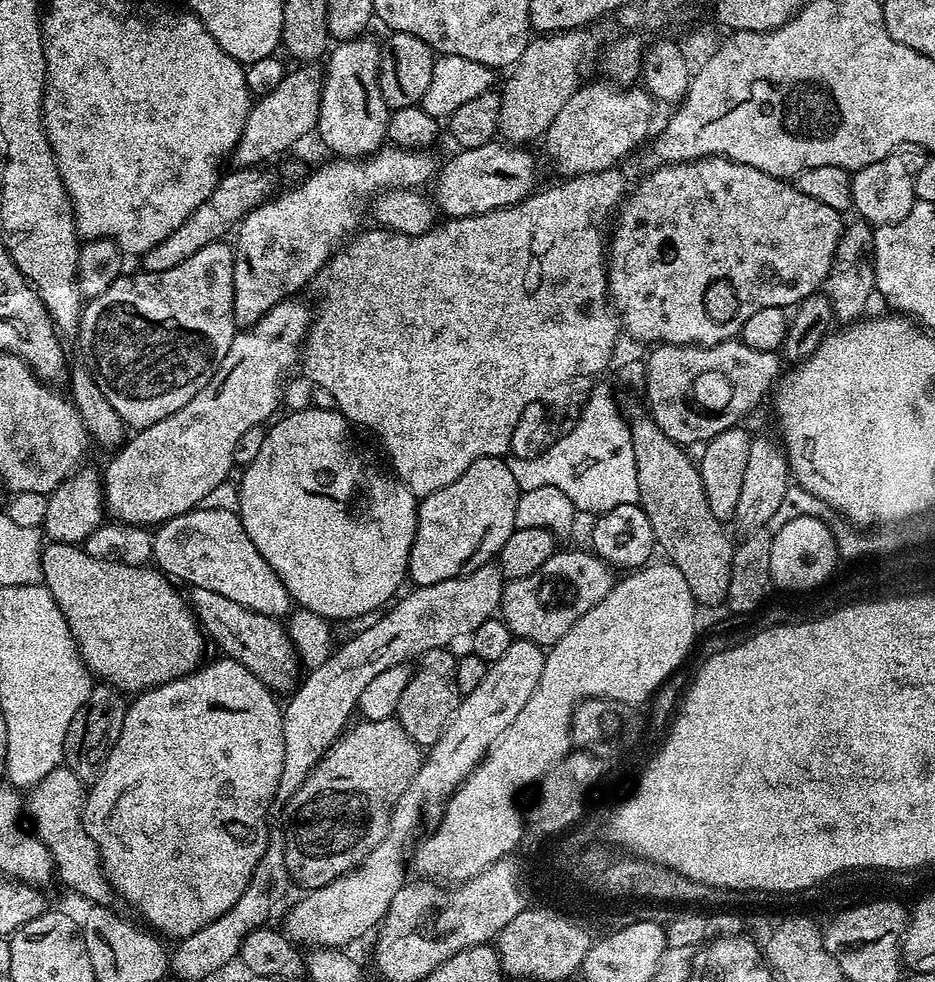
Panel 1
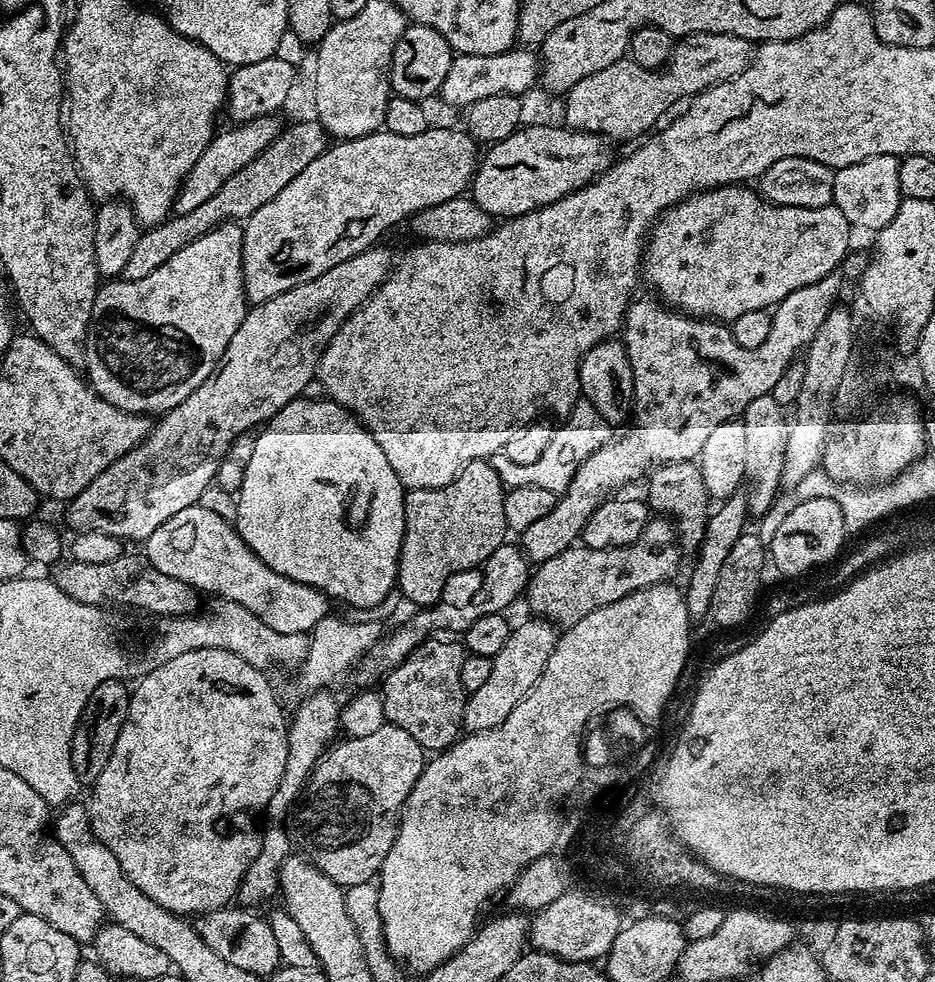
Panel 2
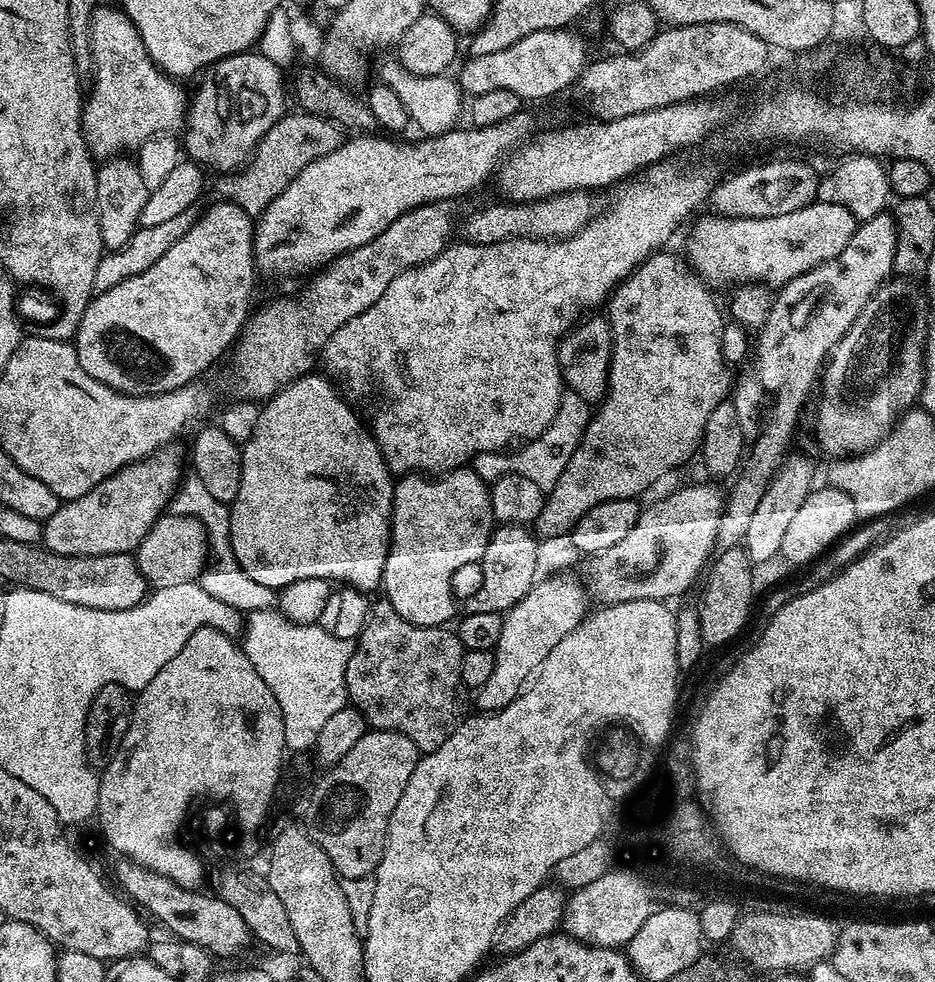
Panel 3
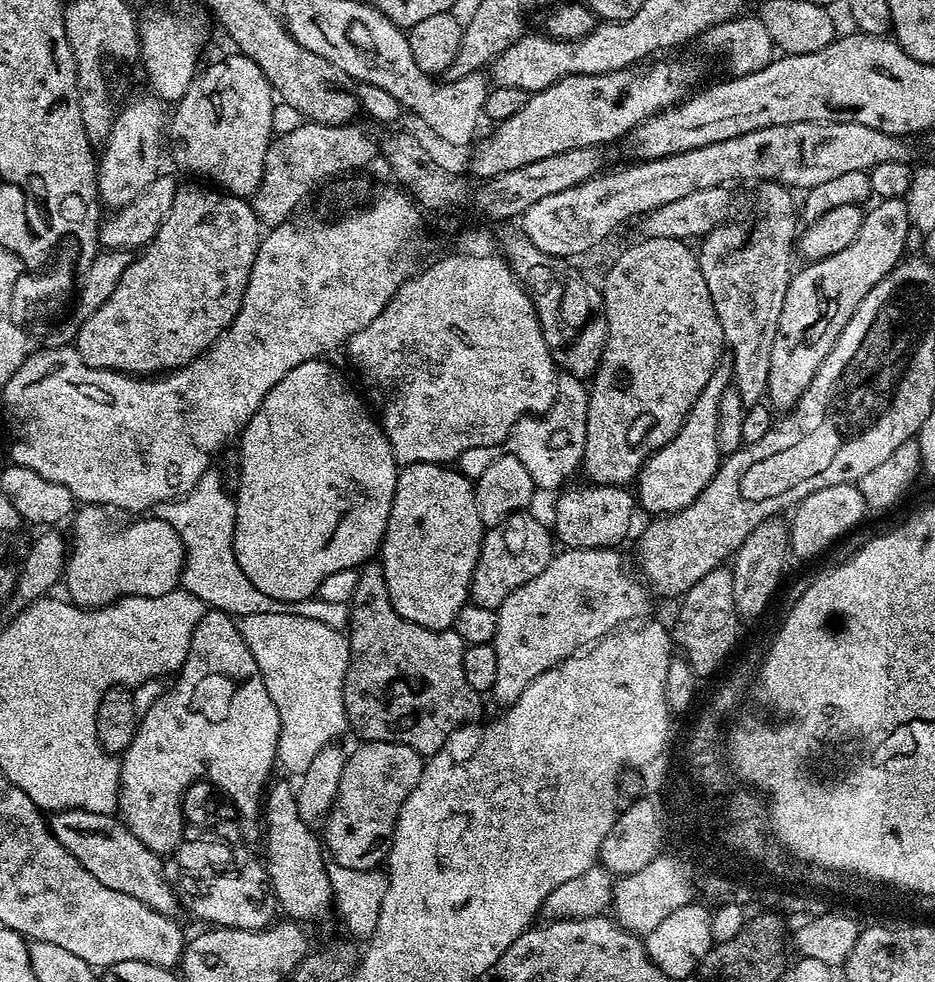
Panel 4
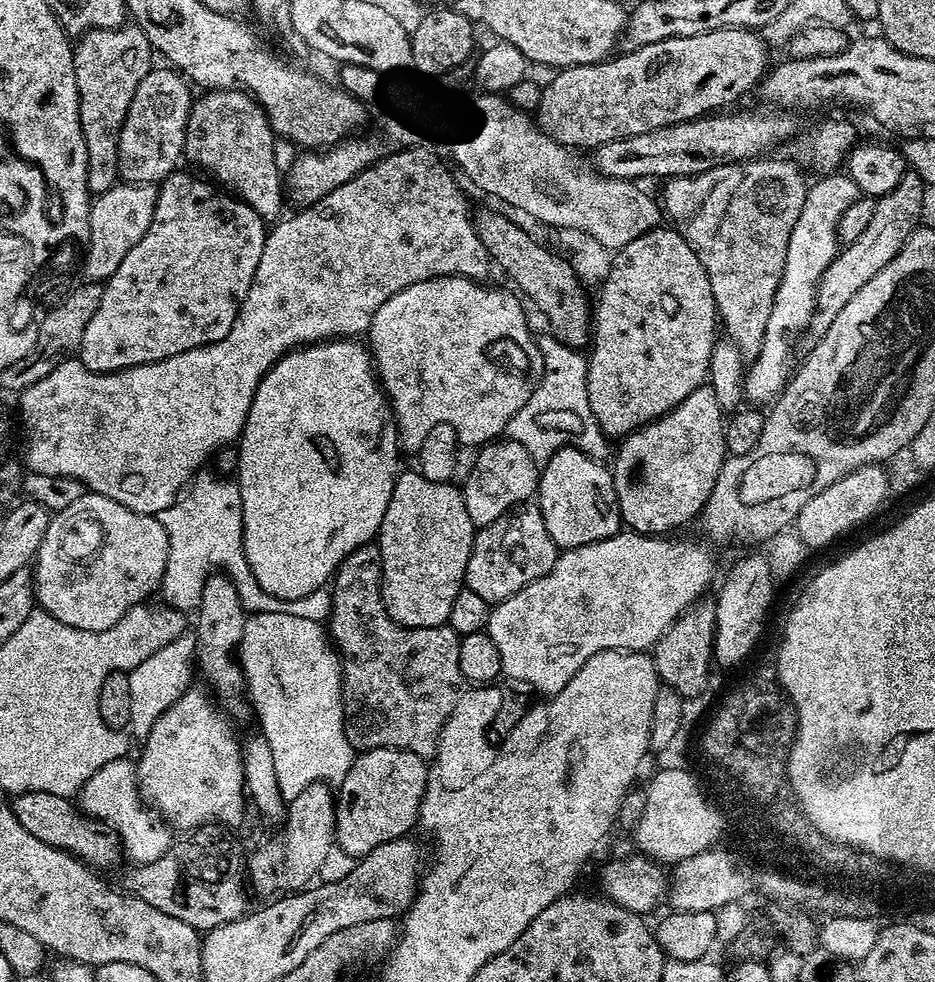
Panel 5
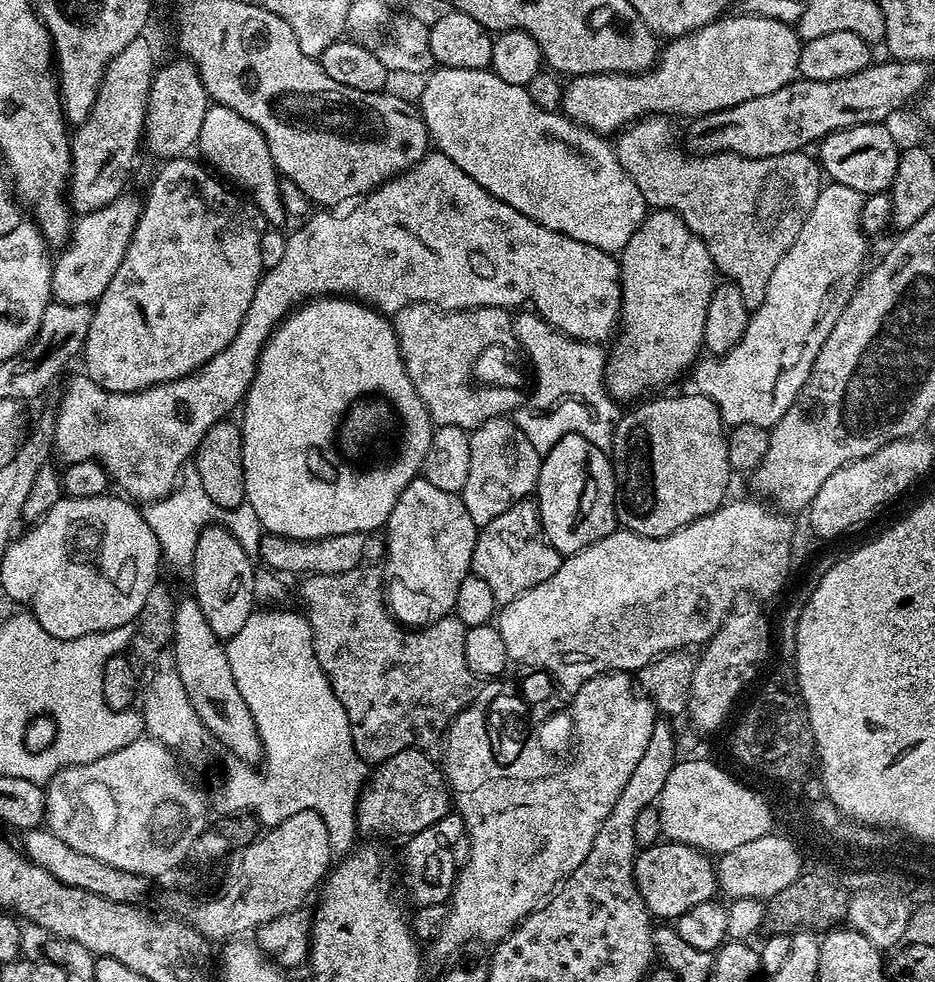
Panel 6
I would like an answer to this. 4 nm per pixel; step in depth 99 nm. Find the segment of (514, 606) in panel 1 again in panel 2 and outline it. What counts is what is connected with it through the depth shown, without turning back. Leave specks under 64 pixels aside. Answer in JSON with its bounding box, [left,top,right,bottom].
[525,517,681,628]

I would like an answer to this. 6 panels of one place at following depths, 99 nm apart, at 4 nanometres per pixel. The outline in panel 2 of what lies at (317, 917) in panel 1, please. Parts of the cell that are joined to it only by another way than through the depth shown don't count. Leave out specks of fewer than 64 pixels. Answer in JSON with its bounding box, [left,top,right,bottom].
[463,618,558,732]

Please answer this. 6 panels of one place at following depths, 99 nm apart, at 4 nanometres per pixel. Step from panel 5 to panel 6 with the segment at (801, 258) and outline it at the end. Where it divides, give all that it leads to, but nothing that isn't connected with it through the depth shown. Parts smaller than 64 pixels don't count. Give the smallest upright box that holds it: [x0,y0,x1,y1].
[690,183,869,430]

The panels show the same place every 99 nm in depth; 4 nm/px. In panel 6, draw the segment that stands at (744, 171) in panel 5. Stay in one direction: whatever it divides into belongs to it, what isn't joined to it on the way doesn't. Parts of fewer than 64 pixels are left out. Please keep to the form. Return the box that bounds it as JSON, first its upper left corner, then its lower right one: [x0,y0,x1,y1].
[614,116,822,310]

